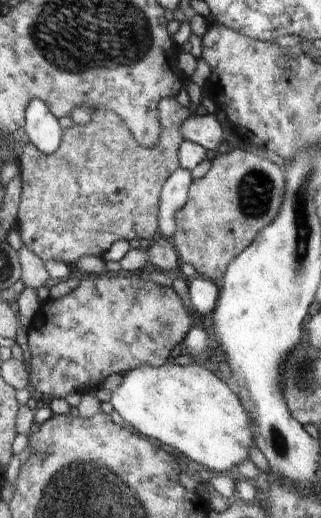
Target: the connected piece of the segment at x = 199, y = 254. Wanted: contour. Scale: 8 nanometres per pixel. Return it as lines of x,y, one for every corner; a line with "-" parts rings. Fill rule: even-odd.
231,147
226,154
220,154
212,161
208,174
199,179
193,179
188,192
186,204
176,212
174,224
176,230
172,236
176,254
180,263
194,266
198,276
215,282
222,282
222,276
228,264
250,246
259,232
264,230
276,218
284,194
286,194
287,169
279,167
269,159
243,149

